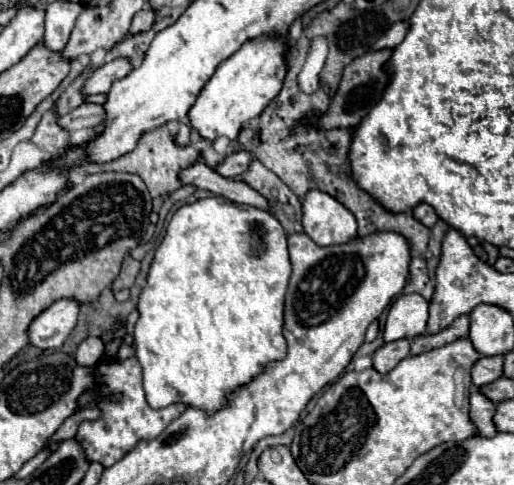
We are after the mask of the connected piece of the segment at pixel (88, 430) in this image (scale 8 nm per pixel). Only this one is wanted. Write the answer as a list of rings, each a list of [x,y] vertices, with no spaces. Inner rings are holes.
[[[135,356],[121,360],[121,362],[115,358],[101,358],[93,366],[93,378],[95,378],[95,386],[81,394],[81,398],[77,400],[77,410],[81,406],[85,406],[85,402],[89,402],[89,398],[93,398],[93,390],[101,390],[101,418],[97,418],[97,422],[81,422],[81,426],[75,434],[75,440],[81,444],[87,460],[99,462],[99,464],[103,464],[103,468],[113,466],[137,442],[157,438],[171,420],[175,420],[179,414],[183,414],[187,410],[187,406],[181,402],[171,404],[167,408],[159,408],[159,410],[153,410],[147,404],[145,392],[143,392],[143,382],[141,382],[143,380],[141,366]],[[113,394],[119,394],[121,398],[117,402],[107,400],[107,396],[113,396]]]

